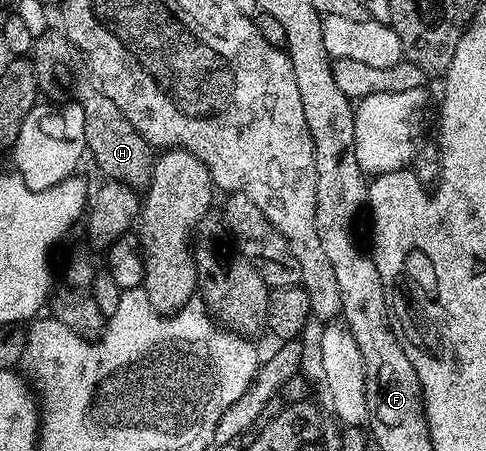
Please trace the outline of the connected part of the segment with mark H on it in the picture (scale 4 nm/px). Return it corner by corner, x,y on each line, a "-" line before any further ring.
47,29
34,40
32,62
36,81
39,88
50,95
54,95
63,87
69,98
84,109
84,137
86,138
86,151
94,158
94,163
106,174
107,180
115,183
126,183
135,189
145,189
150,184
155,148
151,147
138,130
116,109
116,101
112,101
100,90
92,78
92,72
82,54
81,49
75,45
61,30

